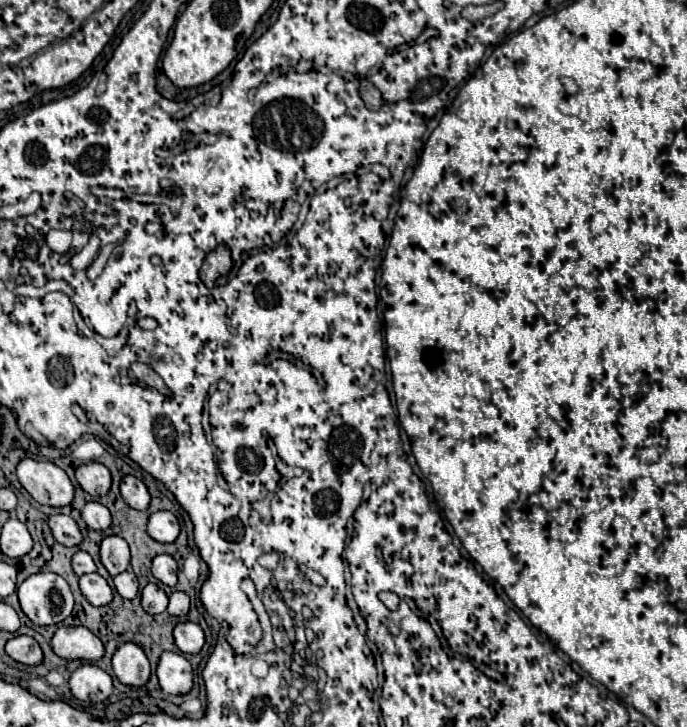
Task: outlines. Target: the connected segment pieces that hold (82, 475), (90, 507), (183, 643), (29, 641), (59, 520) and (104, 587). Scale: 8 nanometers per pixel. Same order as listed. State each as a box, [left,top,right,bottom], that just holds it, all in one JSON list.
[[76,462,110,498],[82,502,112,530],[174,622,204,654],[6,636,42,666],[48,514,82,546],[80,572,112,606]]

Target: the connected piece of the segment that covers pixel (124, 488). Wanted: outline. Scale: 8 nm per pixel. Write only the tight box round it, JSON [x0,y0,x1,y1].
[120,476,150,510]

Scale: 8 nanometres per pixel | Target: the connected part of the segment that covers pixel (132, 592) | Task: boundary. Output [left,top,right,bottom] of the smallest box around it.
[112,568,138,600]

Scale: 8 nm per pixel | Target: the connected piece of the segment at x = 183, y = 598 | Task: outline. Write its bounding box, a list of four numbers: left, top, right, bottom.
[168,592,190,618]

